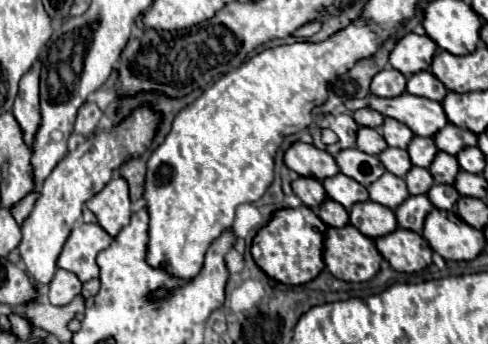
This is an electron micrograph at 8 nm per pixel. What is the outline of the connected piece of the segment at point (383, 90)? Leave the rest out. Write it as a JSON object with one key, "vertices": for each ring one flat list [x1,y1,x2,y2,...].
{"vertices":[[382,69,374,75,370,85,372,95,378,97,396,97,406,91,406,77,396,69]]}

